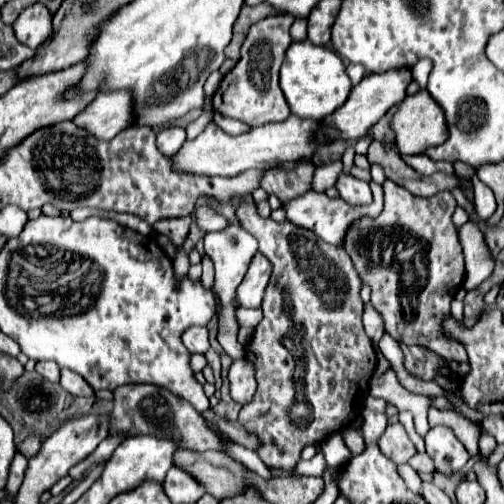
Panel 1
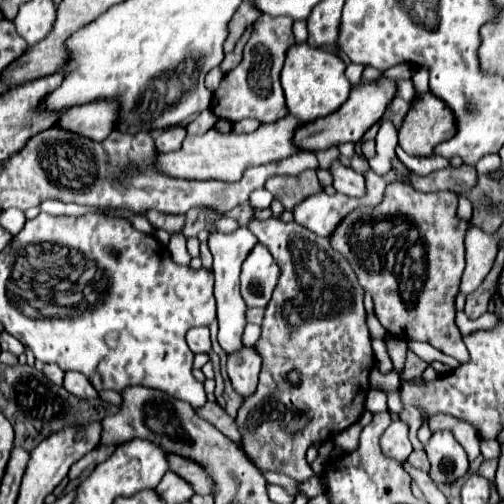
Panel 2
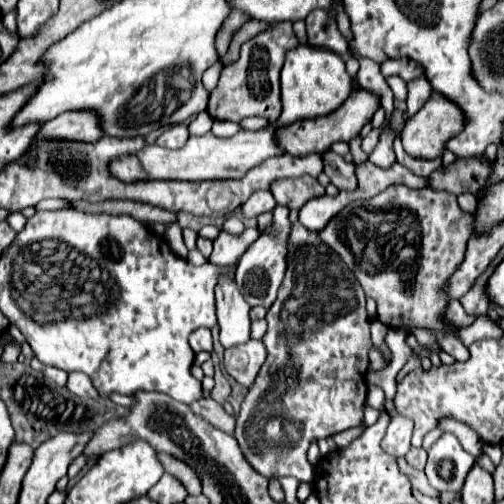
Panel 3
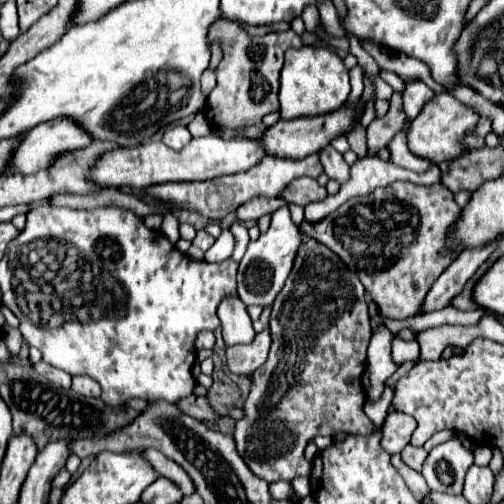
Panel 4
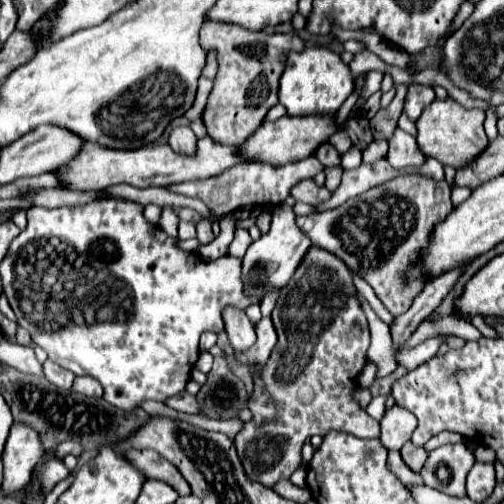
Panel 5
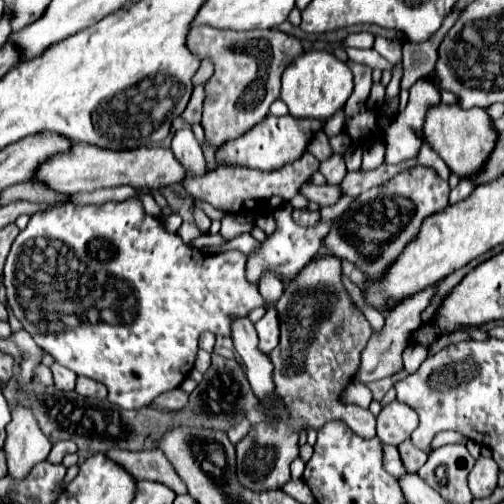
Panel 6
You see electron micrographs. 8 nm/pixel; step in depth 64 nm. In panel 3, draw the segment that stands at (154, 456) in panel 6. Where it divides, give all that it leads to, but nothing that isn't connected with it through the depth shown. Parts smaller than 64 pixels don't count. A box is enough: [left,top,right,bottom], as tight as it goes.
[158,452,202,494]

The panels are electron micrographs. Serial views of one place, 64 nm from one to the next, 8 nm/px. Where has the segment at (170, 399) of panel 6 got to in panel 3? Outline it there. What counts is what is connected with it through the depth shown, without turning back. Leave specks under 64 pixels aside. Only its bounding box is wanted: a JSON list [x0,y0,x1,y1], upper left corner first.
[190,398,234,434]

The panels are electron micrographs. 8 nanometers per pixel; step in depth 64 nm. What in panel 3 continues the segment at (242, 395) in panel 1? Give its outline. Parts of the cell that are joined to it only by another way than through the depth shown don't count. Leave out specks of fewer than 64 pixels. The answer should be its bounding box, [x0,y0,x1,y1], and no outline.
[224,340,266,388]

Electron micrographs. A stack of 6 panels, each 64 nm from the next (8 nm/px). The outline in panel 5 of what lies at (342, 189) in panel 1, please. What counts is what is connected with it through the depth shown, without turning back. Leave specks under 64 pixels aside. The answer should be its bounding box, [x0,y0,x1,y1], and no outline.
[314,144,342,168]

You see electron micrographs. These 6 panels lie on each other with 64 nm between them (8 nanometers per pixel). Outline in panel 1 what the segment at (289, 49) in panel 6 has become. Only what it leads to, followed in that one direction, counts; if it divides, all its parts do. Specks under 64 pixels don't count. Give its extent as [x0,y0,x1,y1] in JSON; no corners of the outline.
[214,16,294,128]

